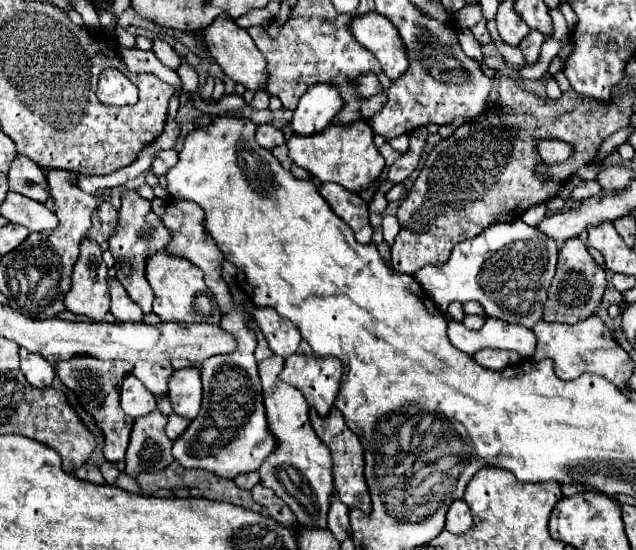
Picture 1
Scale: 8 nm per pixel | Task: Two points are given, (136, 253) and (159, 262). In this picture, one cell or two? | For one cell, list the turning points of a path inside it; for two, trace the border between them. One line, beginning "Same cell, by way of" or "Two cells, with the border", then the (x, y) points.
Two cells, with the border (153, 312), (154, 294), (145, 276), (145, 262), (147, 261), (147, 258), (149, 256), (152, 256), (156, 251), (159, 251), (163, 248), (167, 248)

